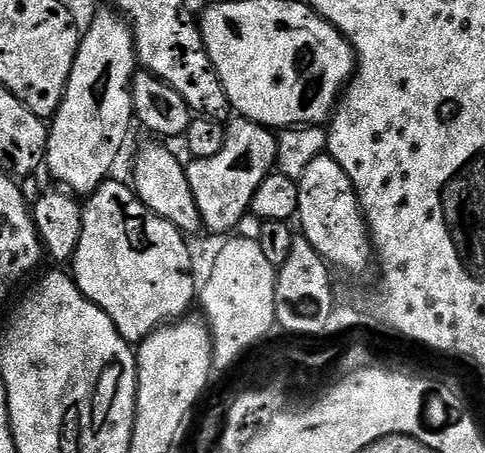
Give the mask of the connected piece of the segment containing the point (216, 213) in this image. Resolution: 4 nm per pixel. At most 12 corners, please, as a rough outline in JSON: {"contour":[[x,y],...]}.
{"contour":[[235,118],[186,165],[202,227],[234,233],[277,168],[272,129]]}

